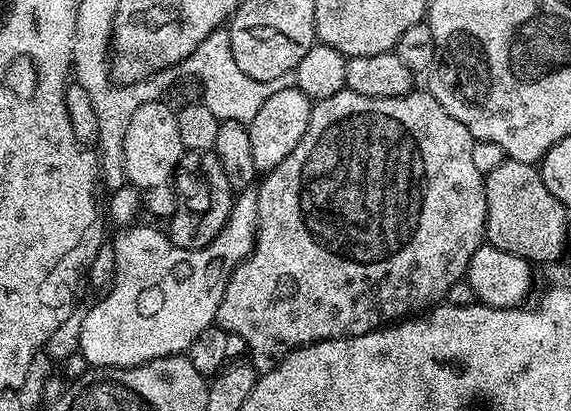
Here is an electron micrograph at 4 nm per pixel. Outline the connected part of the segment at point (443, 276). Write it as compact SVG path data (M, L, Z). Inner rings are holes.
M415 88L410 93L404 96L396 96L395 98L360 96L356 92L345 89L336 92L336 96L328 96L322 102L314 102L310 112L310 119L308 120L308 128L304 132L304 136L300 136L300 144L296 144L296 148L292 148L292 152L288 152L285 160L275 170L269 171L261 179L261 182L263 181L262 186L260 182L260 185L257 187L258 239L254 241L254 250L251 252L249 258L239 262L238 267L230 273L230 279L224 288L224 296L220 300L216 324L228 332L236 332L236 336L240 336L240 340L244 340L248 351L249 365L253 366L259 372L273 370L290 351L297 350L299 346L310 346L313 342L327 342L333 338L364 336L368 332L385 327L387 324L397 323L407 316L414 316L419 312L429 311L431 308L439 305L445 299L448 288L452 288L452 284L456 284L465 279L468 264L472 260L476 248L484 245L484 239L486 237L486 179L484 177L484 170L478 167L478 162L474 159L474 146L476 147L476 139L468 132L468 128L464 128L464 124L460 124L460 120L456 120L456 116L444 112L440 100L436 100L430 95L429 89L426 88L422 88L422 90L421 88Z

